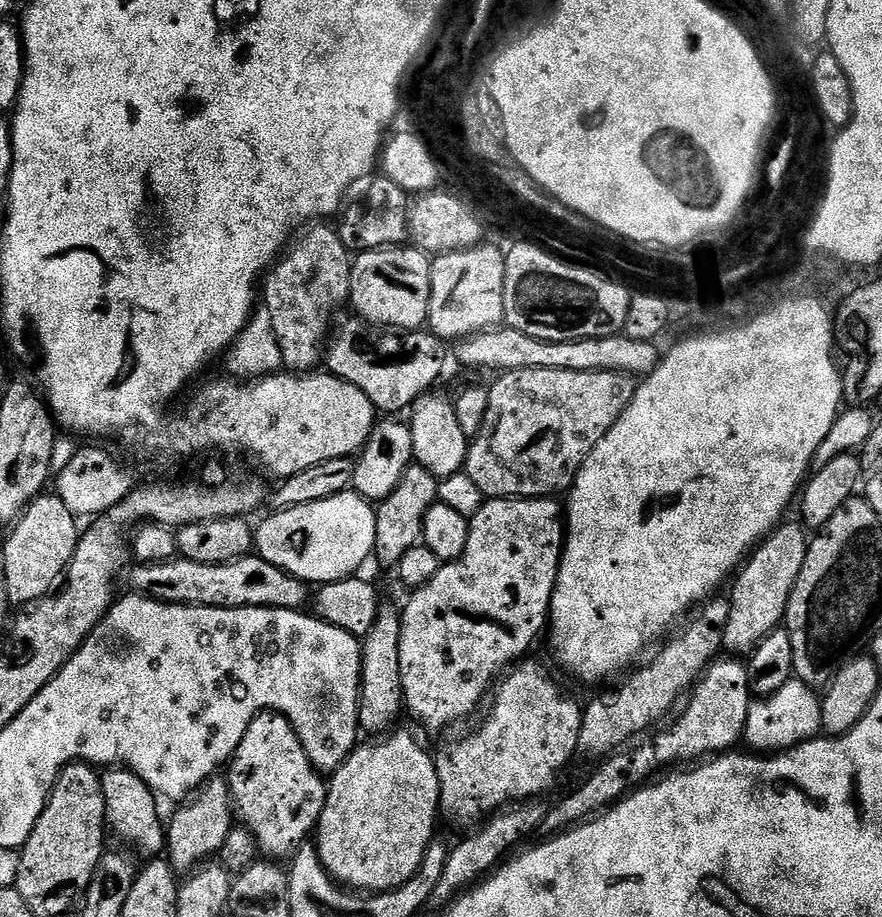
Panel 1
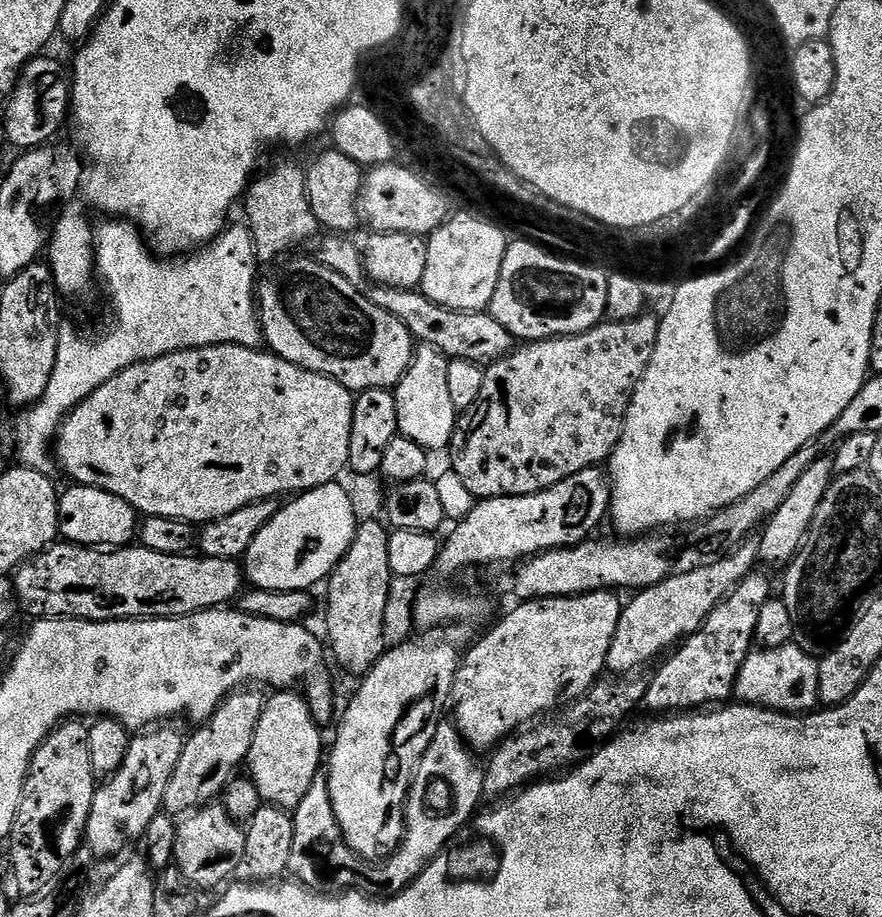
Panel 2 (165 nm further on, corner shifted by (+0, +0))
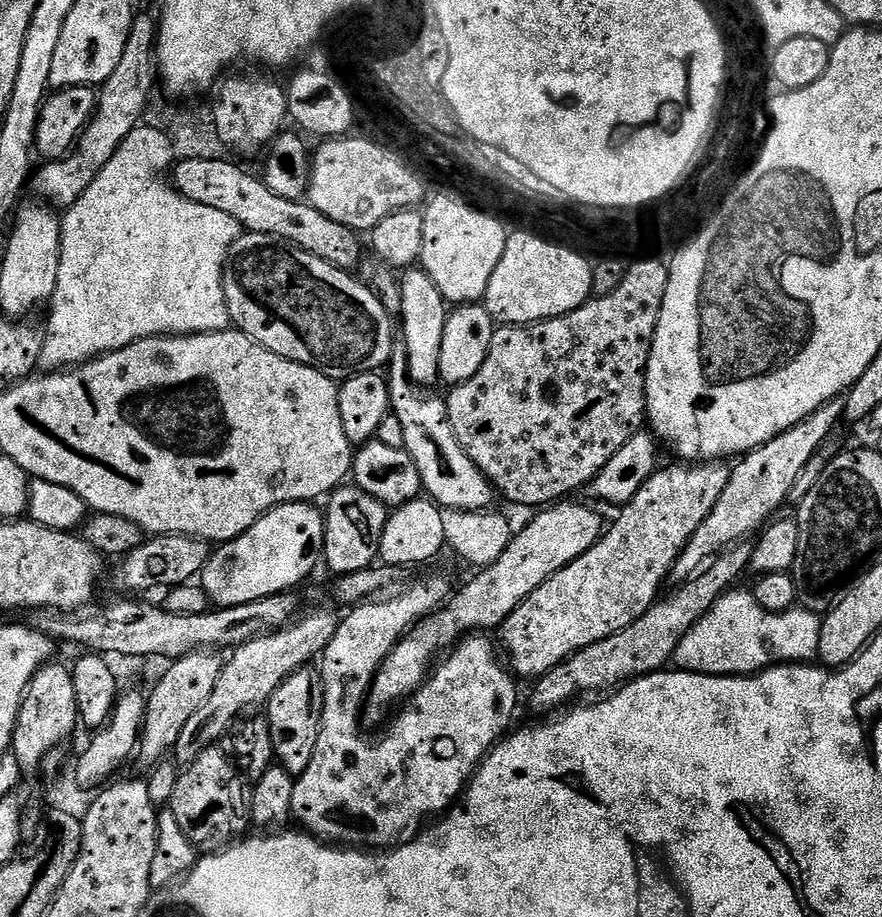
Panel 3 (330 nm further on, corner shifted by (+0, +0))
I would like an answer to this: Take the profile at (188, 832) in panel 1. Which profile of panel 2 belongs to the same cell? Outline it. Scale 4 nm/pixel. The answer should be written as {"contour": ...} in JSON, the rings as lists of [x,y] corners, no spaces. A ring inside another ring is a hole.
{"contour":[[[263,691],[229,692],[215,714],[199,725],[193,736],[189,735],[185,739],[182,758],[178,758],[178,766],[174,766],[174,774],[170,774],[170,783],[166,785],[163,811],[169,816],[176,818],[181,814],[191,814],[213,803],[241,771],[250,754],[254,730],[258,730],[258,718],[264,709],[266,696],[260,692]]]}

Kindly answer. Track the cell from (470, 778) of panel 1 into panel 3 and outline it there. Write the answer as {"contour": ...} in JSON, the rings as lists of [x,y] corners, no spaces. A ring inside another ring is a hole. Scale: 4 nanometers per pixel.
{"contour":[[[676,462],[673,468],[663,468],[653,472],[652,477],[642,486],[642,490],[638,490],[638,494],[634,494],[632,501],[617,511],[620,513],[617,514],[616,521],[613,524],[611,521],[607,525],[606,531],[601,535],[598,543],[590,546],[590,550],[586,550],[586,554],[574,558],[574,562],[570,562],[565,568],[558,570],[558,574],[554,574],[546,582],[542,582],[542,586],[538,586],[538,590],[534,590],[534,594],[530,594],[530,598],[523,600],[514,610],[514,614],[510,614],[510,618],[504,620],[498,635],[504,639],[505,649],[503,648],[503,651],[506,653],[507,663],[517,677],[539,678],[546,675],[551,668],[558,666],[578,650],[582,650],[586,646],[594,646],[594,642],[602,642],[602,638],[610,638],[610,634],[618,634],[618,630],[626,630],[626,626],[630,626],[635,620],[641,620],[650,610],[650,606],[656,603],[661,595],[660,587],[663,586],[664,579],[667,581],[671,577],[674,562],[682,554],[686,542],[690,542],[694,530],[698,530],[698,526],[702,526],[702,522],[706,522],[706,514],[710,514],[710,510],[714,510],[714,502],[718,502],[722,490],[726,490],[730,471],[729,465],[724,462]]]}

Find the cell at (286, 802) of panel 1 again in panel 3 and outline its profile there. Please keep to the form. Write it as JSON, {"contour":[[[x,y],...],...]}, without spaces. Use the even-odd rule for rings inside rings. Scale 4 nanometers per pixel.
{"contour":[[[305,666],[290,674],[278,690],[268,699],[266,715],[270,726],[270,738],[274,744],[274,760],[295,778],[301,776],[310,766],[310,757],[314,755],[314,742],[318,742],[318,726],[322,726],[322,706],[324,705],[324,683],[315,667]]]}

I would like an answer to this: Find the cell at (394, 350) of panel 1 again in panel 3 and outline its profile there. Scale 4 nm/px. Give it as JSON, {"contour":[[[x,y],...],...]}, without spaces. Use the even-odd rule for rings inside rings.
{"contour":[[[245,231],[230,246],[228,260],[224,263],[226,306],[228,307],[232,324],[239,331],[246,333],[254,342],[261,344],[266,350],[270,350],[290,362],[298,362],[299,364],[310,366],[314,370],[326,374],[331,380],[343,382],[363,372],[380,372],[391,361],[394,351],[394,345],[392,345],[392,332],[394,336],[393,317],[385,310],[383,302],[380,301],[375,291],[369,285],[367,288],[362,281],[355,280],[356,278],[353,273],[343,272],[338,266],[330,266],[330,262],[326,262],[322,258],[314,258],[314,254],[310,254],[301,248],[295,248],[293,244],[285,244],[275,238],[269,238],[266,234]]]}

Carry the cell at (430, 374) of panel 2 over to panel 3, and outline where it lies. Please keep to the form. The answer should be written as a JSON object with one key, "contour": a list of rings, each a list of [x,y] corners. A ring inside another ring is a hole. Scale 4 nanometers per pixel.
{"contour":[[[413,266],[403,273],[399,281],[400,286],[400,310],[398,313],[398,332],[404,335],[404,345],[402,351],[408,359],[408,374],[412,377],[415,384],[429,386],[428,384],[437,383],[440,380],[440,371],[438,370],[438,353],[442,351],[442,333],[446,330],[446,322],[450,305],[445,300],[444,295],[434,286],[430,274],[426,274],[424,269],[419,266]]]}

